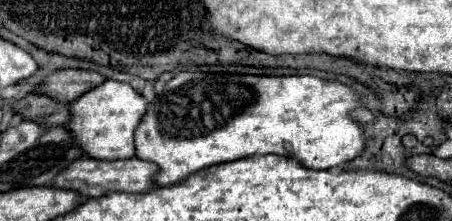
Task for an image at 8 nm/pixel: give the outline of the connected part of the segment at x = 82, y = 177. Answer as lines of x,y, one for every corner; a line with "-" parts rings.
137,156
127,160
95,160
95,158
79,158
67,170
63,170
53,186
57,188
73,188
83,196
103,196
105,192
149,192
155,188
155,174
159,172
157,164
141,160

